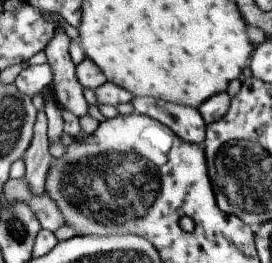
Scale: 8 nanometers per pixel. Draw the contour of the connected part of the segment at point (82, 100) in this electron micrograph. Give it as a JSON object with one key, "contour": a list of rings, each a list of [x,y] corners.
{"contour":[[[59,29],[54,39],[49,43],[45,55],[54,72],[53,94],[56,99],[77,117],[89,113],[85,89],[78,81],[76,64],[72,61],[71,45],[73,39],[67,35],[65,29]]]}

